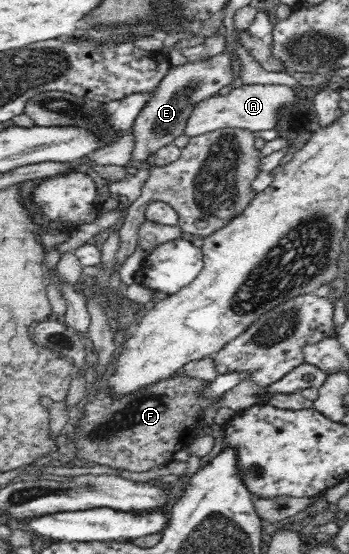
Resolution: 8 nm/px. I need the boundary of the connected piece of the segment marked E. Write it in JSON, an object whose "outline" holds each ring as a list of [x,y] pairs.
{"outline":[[[223,52],[211,58],[188,61],[184,65],[171,67],[166,77],[162,79],[158,87],[151,93],[133,123],[133,134],[136,145],[132,152],[132,160],[144,166],[145,160],[152,153],[164,145],[171,144],[176,137],[185,133],[189,115],[194,111],[194,106],[210,96],[218,94],[218,91],[226,85],[230,85],[234,79],[232,61]]]}

